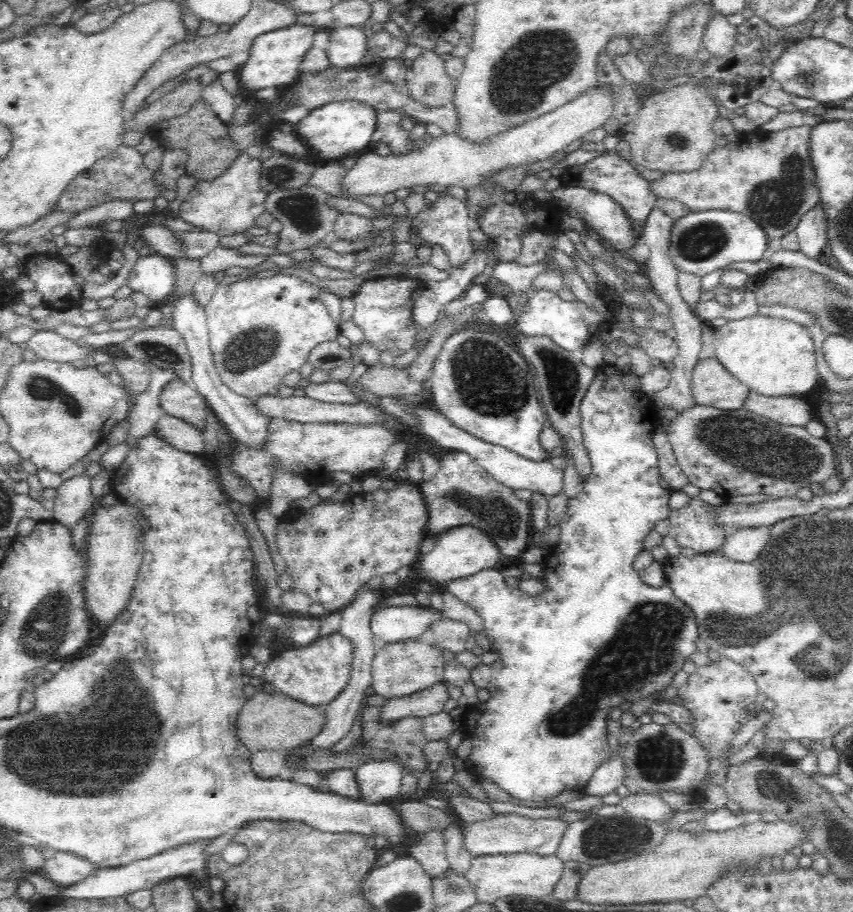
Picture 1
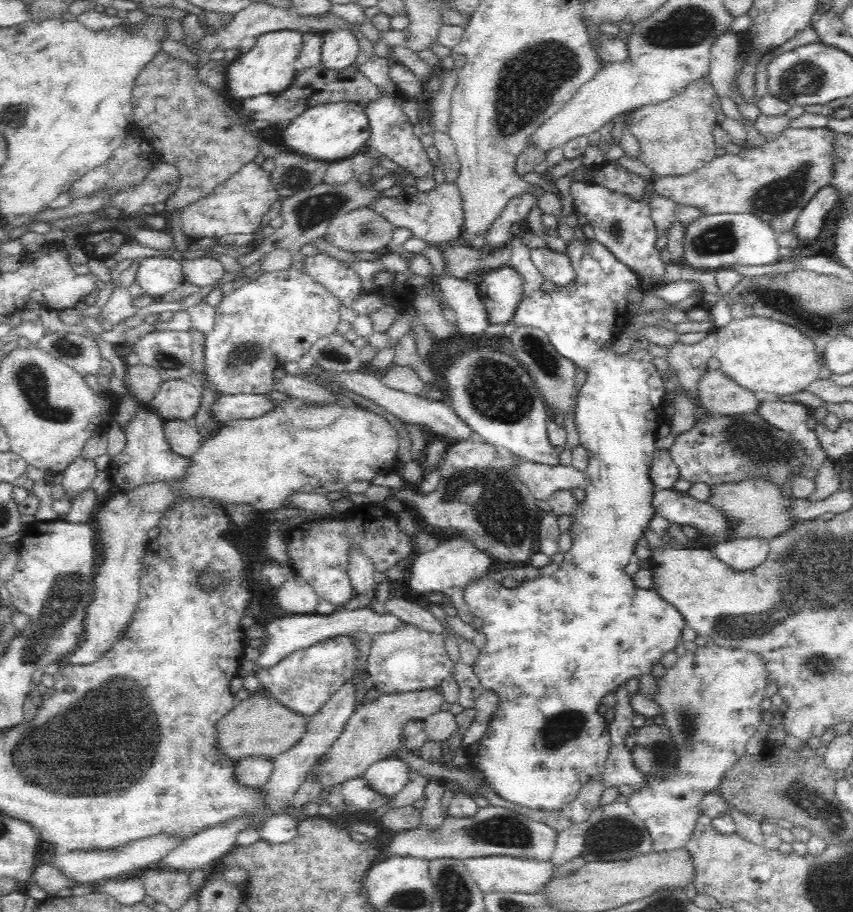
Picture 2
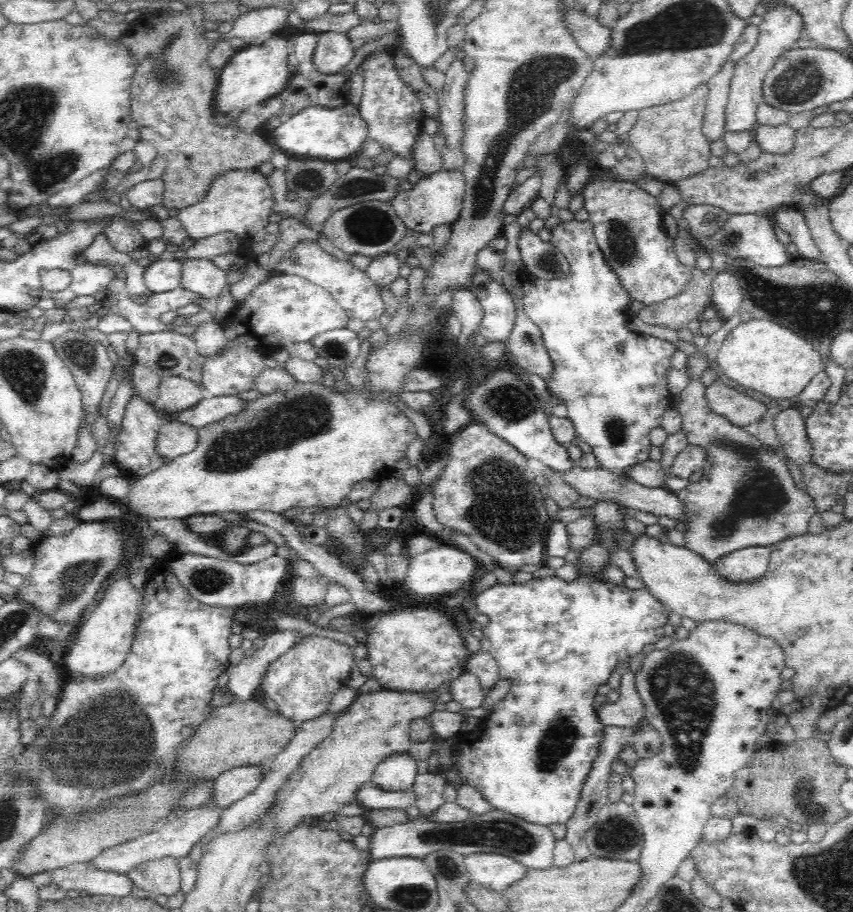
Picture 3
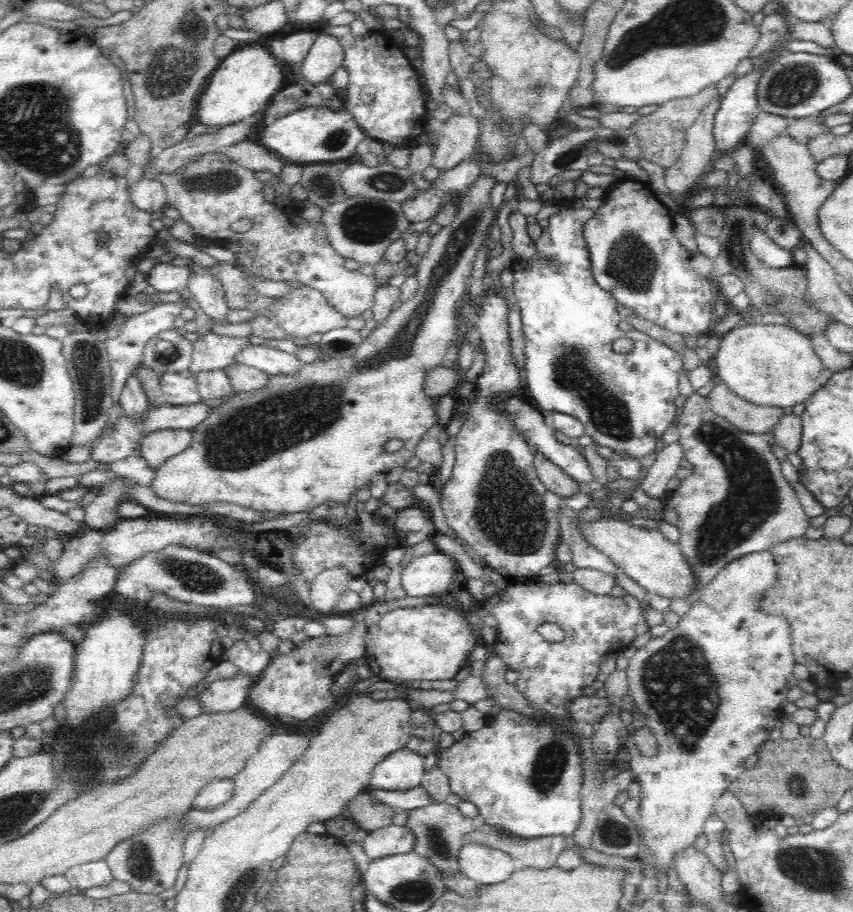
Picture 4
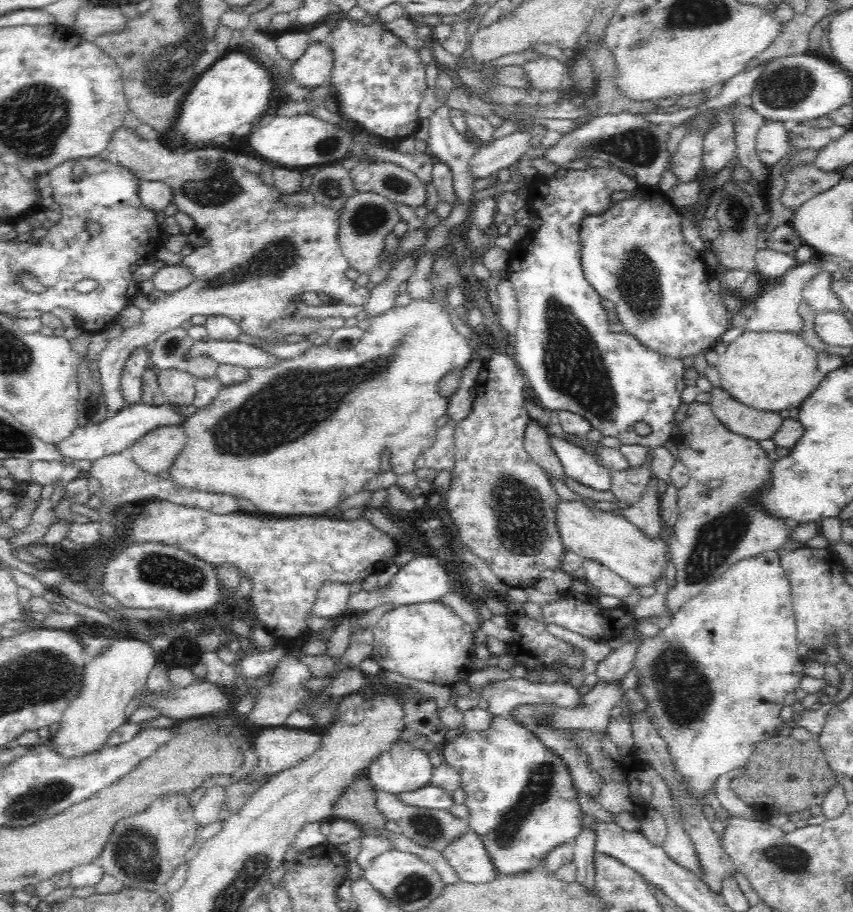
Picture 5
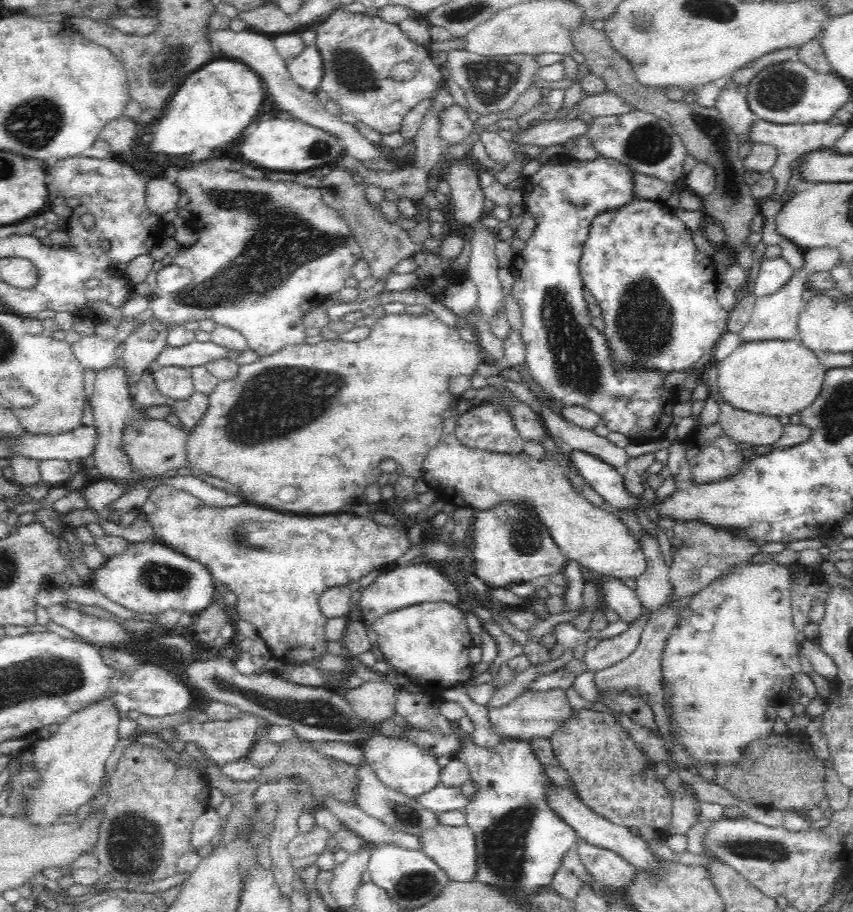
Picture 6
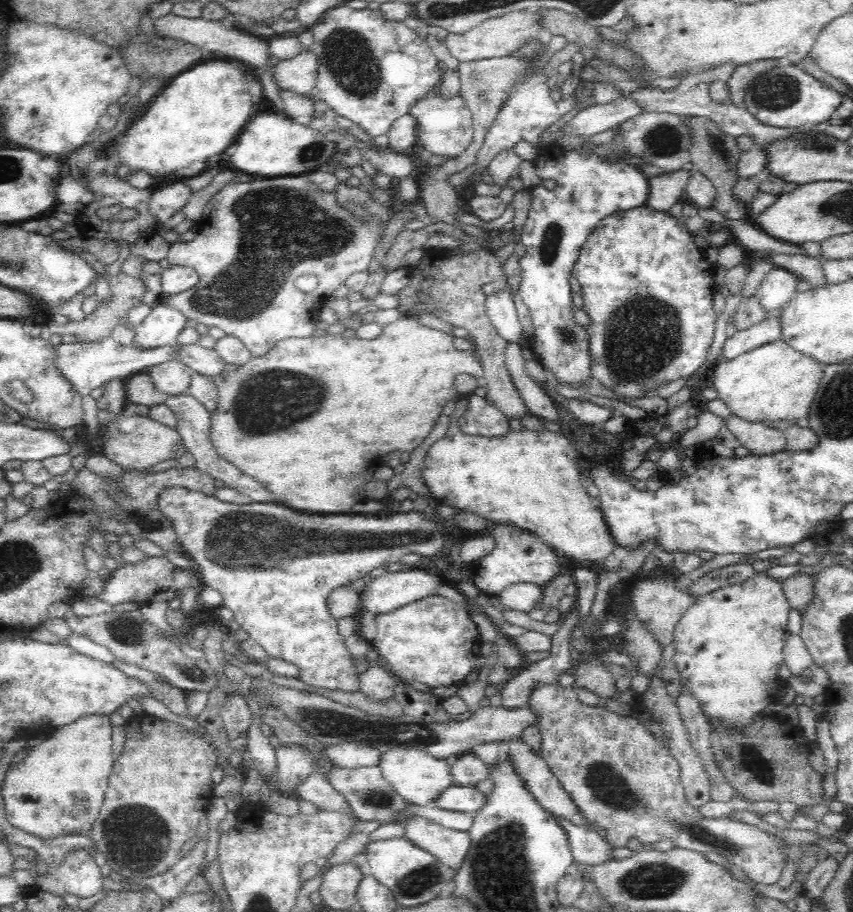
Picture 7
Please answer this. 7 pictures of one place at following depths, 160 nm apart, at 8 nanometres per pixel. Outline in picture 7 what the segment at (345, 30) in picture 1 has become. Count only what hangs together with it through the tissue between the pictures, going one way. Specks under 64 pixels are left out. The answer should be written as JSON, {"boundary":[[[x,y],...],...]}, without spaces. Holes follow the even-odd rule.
{"boundary":[[[306,50],[298,56],[278,63],[274,70],[274,81],[292,92],[309,95],[318,80],[318,58],[314,51]]]}

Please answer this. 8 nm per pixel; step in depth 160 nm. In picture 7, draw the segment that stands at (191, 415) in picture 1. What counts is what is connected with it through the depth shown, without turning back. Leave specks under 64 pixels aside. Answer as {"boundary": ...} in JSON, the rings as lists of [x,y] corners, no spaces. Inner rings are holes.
{"boundary":[[[170,361],[146,369],[155,387],[168,396],[184,395],[189,390],[192,370],[180,361]]]}

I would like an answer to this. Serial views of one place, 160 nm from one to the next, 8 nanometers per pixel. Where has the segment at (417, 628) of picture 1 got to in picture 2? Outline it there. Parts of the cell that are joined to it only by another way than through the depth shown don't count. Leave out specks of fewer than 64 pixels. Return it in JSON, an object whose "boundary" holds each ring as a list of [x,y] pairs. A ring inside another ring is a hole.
{"boundary":[[[358,608],[357,610],[338,609],[330,615],[312,614],[309,616],[278,618],[278,620],[272,620],[266,626],[267,633],[264,645],[261,647],[256,663],[262,668],[268,668],[278,664],[278,662],[284,660],[284,658],[293,652],[310,648],[310,646],[314,646],[317,642],[334,638],[334,636],[350,635],[352,632],[356,632],[356,630],[361,630],[374,636],[394,632],[406,626],[410,625],[402,621],[398,616],[394,617],[394,615],[386,612],[384,614],[377,614],[371,608]]]}

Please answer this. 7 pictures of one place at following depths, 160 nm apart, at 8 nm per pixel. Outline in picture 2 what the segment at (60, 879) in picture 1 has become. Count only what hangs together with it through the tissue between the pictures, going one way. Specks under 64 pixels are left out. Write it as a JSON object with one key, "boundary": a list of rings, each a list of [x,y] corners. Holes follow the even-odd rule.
{"boundary":[[[158,835],[132,841],[119,846],[119,849],[115,851],[61,850],[54,852],[51,862],[58,871],[76,881],[78,885],[106,879],[120,879],[126,874],[138,870],[138,868],[152,866],[152,862],[158,862],[162,856],[166,856],[170,850],[174,850],[181,841],[178,837],[172,837],[172,835]]]}

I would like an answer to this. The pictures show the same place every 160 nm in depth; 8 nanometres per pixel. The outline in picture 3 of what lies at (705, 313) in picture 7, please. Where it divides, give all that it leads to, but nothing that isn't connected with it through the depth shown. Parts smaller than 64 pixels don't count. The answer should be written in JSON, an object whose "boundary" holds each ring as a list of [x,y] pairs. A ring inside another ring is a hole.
{"boundary":[[[591,180],[581,195],[598,246],[632,300],[656,304],[682,292],[689,284],[692,270],[678,261],[673,241],[662,230],[663,213],[656,197],[630,181],[611,180]]]}

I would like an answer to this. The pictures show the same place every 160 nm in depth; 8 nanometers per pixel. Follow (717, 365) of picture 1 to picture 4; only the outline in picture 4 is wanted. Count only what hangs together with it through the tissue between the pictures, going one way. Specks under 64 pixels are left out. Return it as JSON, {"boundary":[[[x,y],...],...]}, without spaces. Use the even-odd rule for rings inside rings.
{"boundary":[[[719,379],[707,395],[707,404],[714,414],[726,419],[730,424],[744,432],[765,434],[778,422],[785,409],[748,402],[732,392],[726,383]]]}

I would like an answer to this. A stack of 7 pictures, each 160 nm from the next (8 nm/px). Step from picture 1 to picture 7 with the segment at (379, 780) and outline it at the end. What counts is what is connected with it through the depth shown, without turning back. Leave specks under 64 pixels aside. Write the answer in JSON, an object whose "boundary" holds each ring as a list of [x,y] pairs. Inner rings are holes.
{"boundary":[[[418,746],[382,751],[378,767],[382,771],[384,780],[388,781],[410,805],[424,806],[424,804],[434,803],[440,792],[453,785],[450,781],[450,766],[445,760],[435,759]]]}

